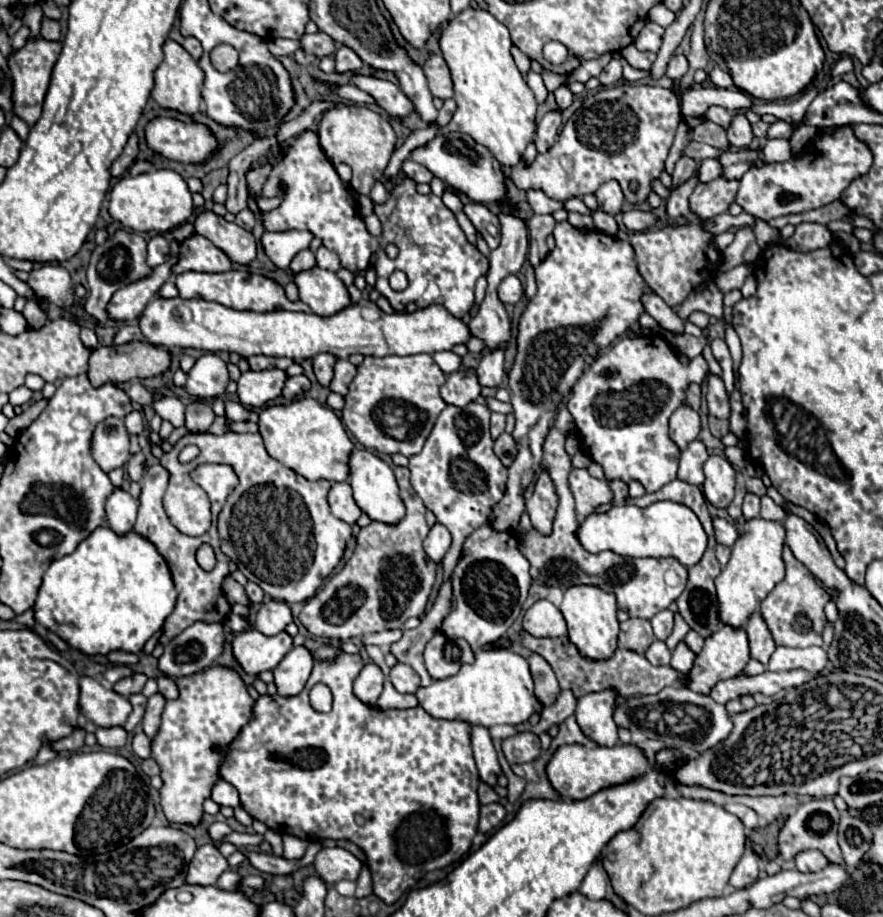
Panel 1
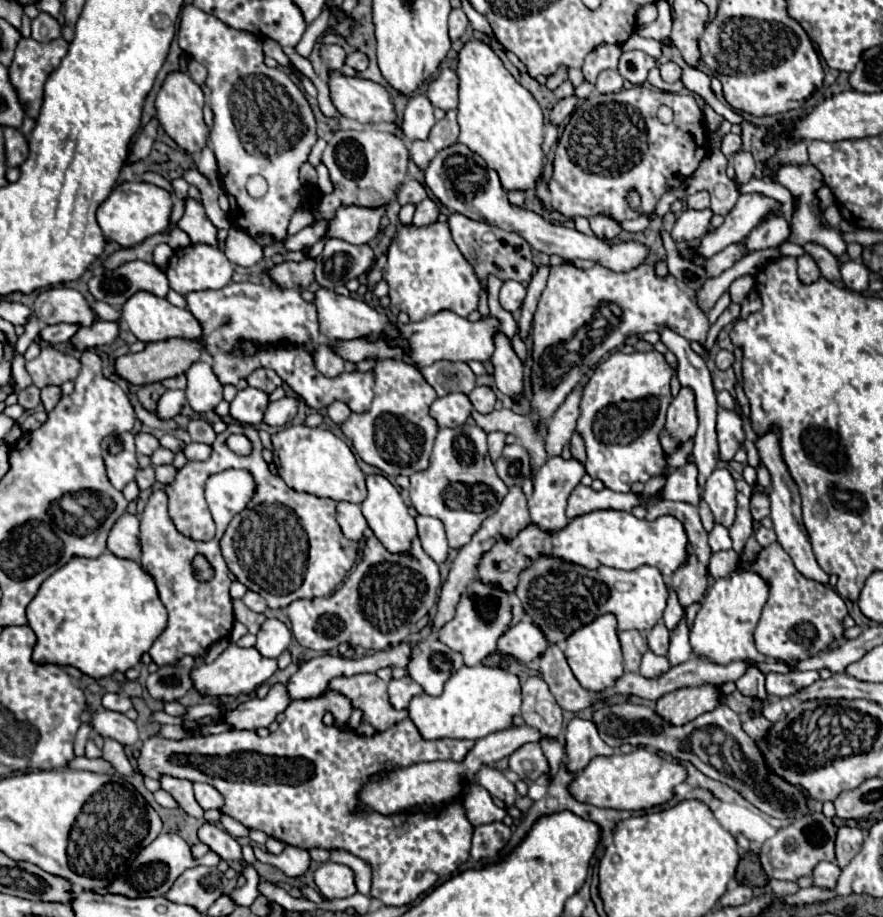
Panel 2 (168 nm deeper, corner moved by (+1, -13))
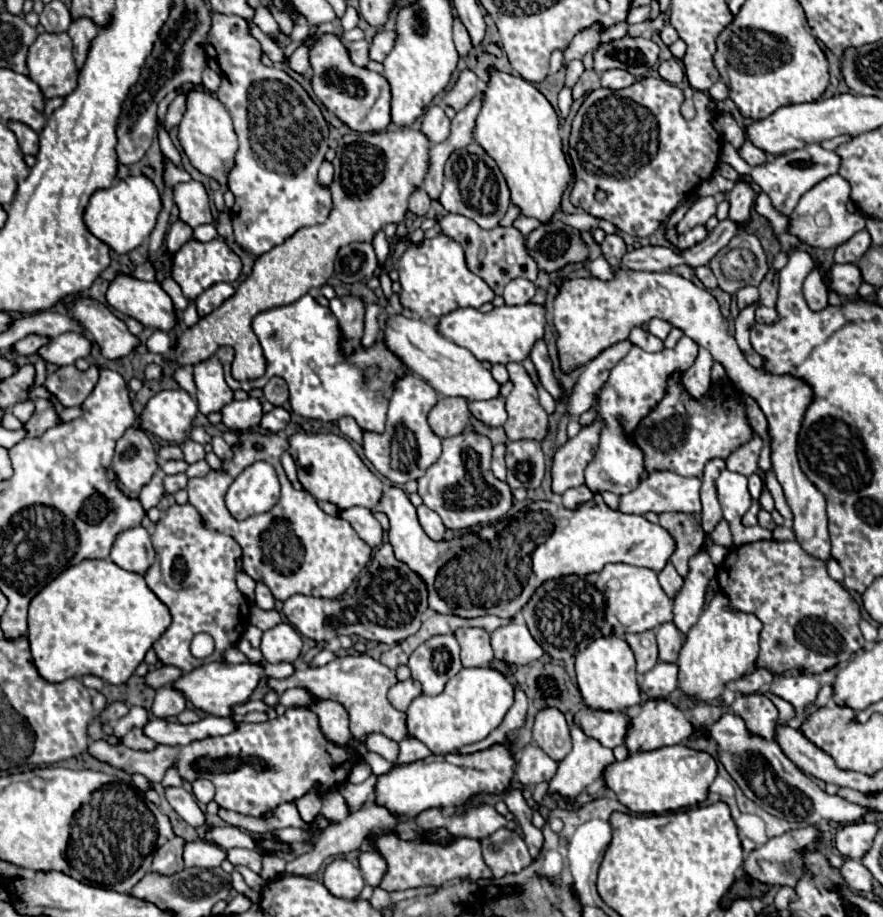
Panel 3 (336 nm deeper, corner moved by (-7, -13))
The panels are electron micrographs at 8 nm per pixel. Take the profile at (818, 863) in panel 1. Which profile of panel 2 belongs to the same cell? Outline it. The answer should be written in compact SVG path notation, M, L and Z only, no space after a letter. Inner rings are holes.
M819 862L813 870L815 884L821 888L833 888L837 884L837 878L841 874L841 868L835 862Z

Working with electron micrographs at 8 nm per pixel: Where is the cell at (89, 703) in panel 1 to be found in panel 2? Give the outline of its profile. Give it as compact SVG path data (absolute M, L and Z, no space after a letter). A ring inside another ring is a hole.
M101 710L93 716L93 728L105 736L105 738L113 738L123 746L131 746L139 740L139 732L133 720L129 720L125 714L119 712L111 712L111 710Z

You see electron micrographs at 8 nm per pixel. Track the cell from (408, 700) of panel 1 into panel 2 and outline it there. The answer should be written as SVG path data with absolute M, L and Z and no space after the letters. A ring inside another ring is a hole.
M355 674L355 676L337 676L327 684L327 690L337 690L339 694L345 694L345 698L349 698L351 706L355 710L363 712L363 722L371 724L377 732L385 732L387 728L391 728L393 724L401 722L407 716L407 710L395 710L389 704L387 698L387 684L377 676L377 674Z

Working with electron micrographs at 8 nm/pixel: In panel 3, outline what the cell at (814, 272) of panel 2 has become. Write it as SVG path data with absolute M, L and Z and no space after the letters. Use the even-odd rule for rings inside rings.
M813 268L809 272L809 276L805 278L803 294L805 294L805 300L811 310L823 310L827 306L827 286L817 268Z

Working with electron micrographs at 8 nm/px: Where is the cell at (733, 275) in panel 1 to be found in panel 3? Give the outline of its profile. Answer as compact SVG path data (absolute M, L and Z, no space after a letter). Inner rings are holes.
M745 286L745 288L739 288L735 292L735 300L737 300L737 306L743 310L745 306L753 304L759 300L759 290L755 286Z

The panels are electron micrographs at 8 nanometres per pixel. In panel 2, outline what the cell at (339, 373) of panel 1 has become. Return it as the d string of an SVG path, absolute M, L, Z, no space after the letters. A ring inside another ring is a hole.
M333 402L333 404L327 408L327 416L329 416L337 426L341 426L341 424L349 418L349 414L351 414L351 410L349 410L349 406L343 404L343 402Z

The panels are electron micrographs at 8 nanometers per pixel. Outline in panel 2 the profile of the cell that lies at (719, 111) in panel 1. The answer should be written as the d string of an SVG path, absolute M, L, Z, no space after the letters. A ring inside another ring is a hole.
M729 132L729 134L723 138L723 142L721 142L721 152L729 158L729 156L733 156L737 150L741 150L741 136Z

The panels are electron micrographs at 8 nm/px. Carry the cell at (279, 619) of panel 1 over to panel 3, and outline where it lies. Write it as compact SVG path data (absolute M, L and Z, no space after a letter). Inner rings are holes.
M277 624L263 632L261 652L267 662L295 662L301 654L301 636L291 624Z

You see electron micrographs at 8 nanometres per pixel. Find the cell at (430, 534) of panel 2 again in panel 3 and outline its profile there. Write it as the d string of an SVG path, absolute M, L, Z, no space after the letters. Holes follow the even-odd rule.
M421 504L417 508L417 516L419 516L419 522L421 522L423 530L427 532L427 536L431 540L437 540L439 542L439 540L445 538L445 526L443 526L441 518L433 510L429 510L425 504Z

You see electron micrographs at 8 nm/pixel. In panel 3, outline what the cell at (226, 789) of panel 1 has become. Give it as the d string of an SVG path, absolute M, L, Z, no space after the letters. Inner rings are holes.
M197 780L193 782L193 794L199 802L209 804L215 798L215 786L209 780Z

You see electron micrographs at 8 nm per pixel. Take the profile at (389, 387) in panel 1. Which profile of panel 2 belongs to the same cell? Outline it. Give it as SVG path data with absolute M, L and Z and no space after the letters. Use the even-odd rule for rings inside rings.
M397 358L375 360L375 388L373 390L375 390L375 398L373 398L371 410L365 414L351 414L347 422L341 426L343 434L351 440L355 452L359 454L363 462L379 468L389 478L399 476L399 474L411 476L415 472L425 470L429 466L431 448L433 448L433 442L439 430L437 422L429 416L429 406L437 398L435 390L423 380L423 376L411 364L397 360Z

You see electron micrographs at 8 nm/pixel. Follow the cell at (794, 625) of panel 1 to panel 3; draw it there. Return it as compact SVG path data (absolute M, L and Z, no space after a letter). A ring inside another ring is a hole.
M759 540L729 550L725 562L717 568L717 580L721 592L729 596L733 608L753 612L763 622L761 654L757 658L757 666L781 670L781 674L785 674L785 670L789 670L789 674L795 674L799 670L807 670L809 674L821 674L829 668L835 668L837 664L845 664L855 652L865 646L865 640L859 630L859 602L849 590L845 590L827 574L823 562L817 562L817 558L805 554L805 550L795 540Z

